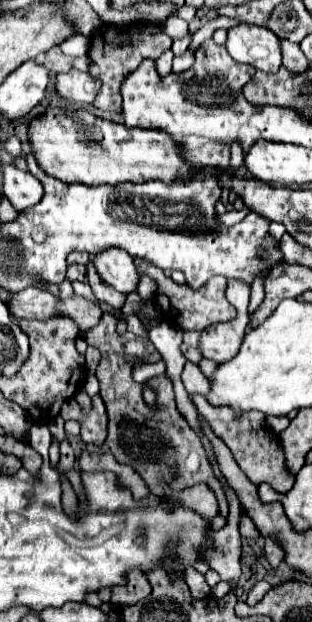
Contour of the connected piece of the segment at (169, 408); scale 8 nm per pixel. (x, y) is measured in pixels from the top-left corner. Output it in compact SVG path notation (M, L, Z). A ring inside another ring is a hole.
M106 312L100 318L98 326L90 328L86 334L78 334L78 338L84 338L90 346L98 348L102 354L102 360L96 370L96 378L100 382L100 396L106 404L108 418L110 418L106 442L100 448L88 446L88 450L90 452L108 452L120 464L130 464L144 478L150 492L156 496L170 494L174 490L184 490L184 486L190 486L190 484L208 484L212 488L212 492L216 494L220 516L226 518L228 516L228 502L224 498L218 478L212 472L212 466L206 458L200 438L196 436L196 432L188 426L188 422L182 416L172 418L172 414L170 414L170 412L178 412L176 402L174 402L172 382L164 376L156 376L156 378L148 380L156 388L158 402L160 402L160 406L156 410L150 410L146 406L146 402L142 400L142 384L132 380L132 364L138 358L144 362L158 362L158 360L162 360L160 352L152 346L152 342L148 342L144 338L132 336L132 334L120 336L116 332L116 326L118 326L118 318ZM162 418L172 418L172 422L164 422ZM192 452L196 452L200 458L200 468L194 472L186 468L186 458Z

